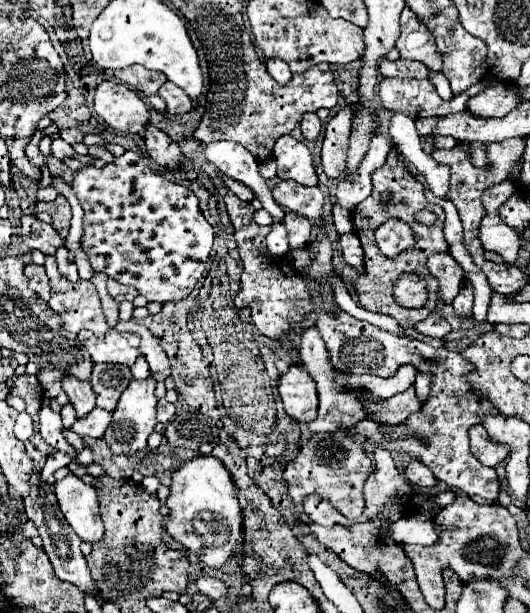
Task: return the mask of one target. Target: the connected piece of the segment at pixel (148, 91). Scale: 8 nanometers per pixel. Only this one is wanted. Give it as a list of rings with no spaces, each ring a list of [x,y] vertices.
[[[136,64],[136,66],[130,66],[130,68],[126,68],[126,70],[118,70],[118,72],[116,72],[116,78],[118,78],[120,82],[126,82],[132,90],[136,88],[136,90],[144,96],[144,100],[148,100],[148,104],[150,104],[152,108],[164,112],[166,104],[164,104],[164,100],[158,96],[158,86],[166,80],[166,76],[164,76],[162,72],[150,72],[150,70],[146,70],[144,66],[138,66],[138,64]]]

